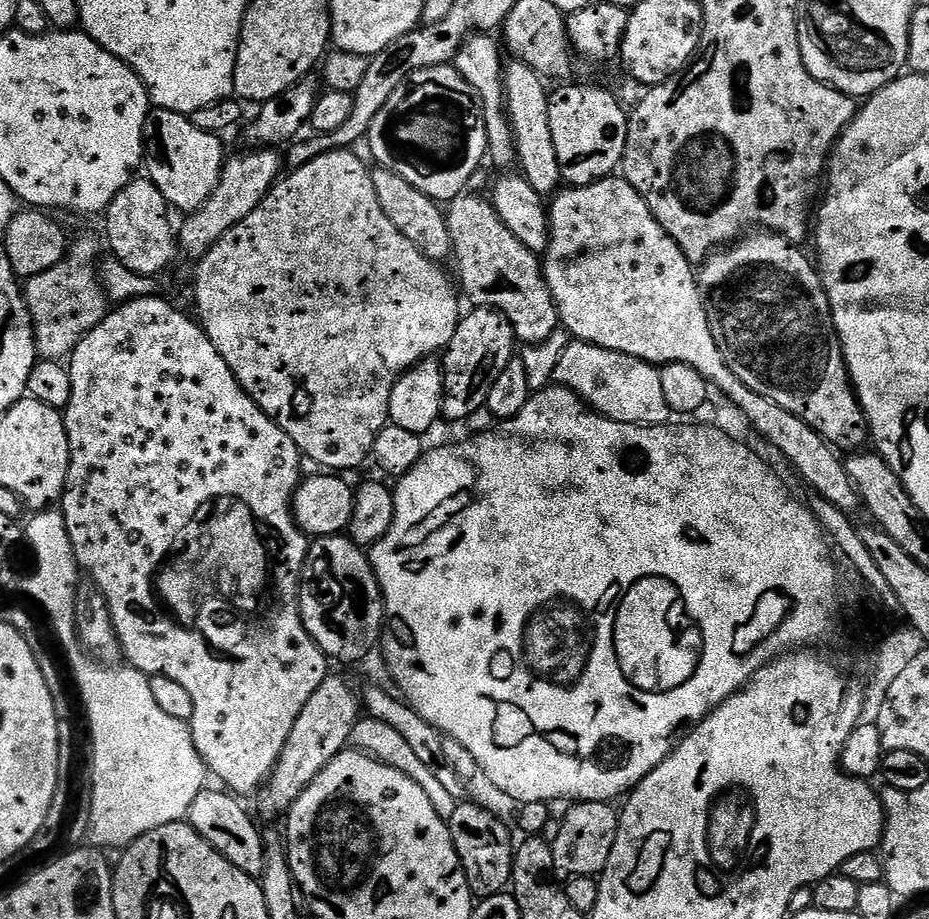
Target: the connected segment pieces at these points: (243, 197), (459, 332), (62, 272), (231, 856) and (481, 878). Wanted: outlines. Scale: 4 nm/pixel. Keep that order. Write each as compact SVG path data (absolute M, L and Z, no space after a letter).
M257 147L252 152L244 152L241 156L229 155L224 161L224 169L220 175L218 186L214 190L214 194L210 194L210 198L206 198L206 202L202 202L202 206L198 206L196 212L187 213L183 217L184 220L178 224L178 248L185 252L188 256L199 258L205 256L209 248L213 248L222 237L230 231L234 226L238 226L238 222L242 222L246 218L250 218L250 214L254 214L254 210L258 210L258 206L268 196L268 191L275 186L281 179L282 171L286 164L285 157L279 156L276 148Z
M473 307L460 317L460 325L454 330L447 348L442 353L444 370L444 401L442 416L446 420L471 421L476 411L483 409L490 398L490 390L498 374L514 358L518 341L510 322L494 308Z
M80 236L77 240L75 237L70 244L70 254L65 255L58 266L27 277L22 291L28 313L32 315L36 351L43 359L63 361L71 357L80 339L108 315L110 300L98 275L99 256L100 244L94 237Z
M219 791L200 792L198 798L194 798L194 802L190 806L186 817L187 823L191 824L192 829L198 835L206 838L206 842L210 842L210 846L214 846L214 850L218 854L222 854L222 858L226 858L234 866L238 866L238 870L242 870L247 876L259 878L264 874L266 843L264 844L263 838L260 837L259 830L252 825L247 810L236 801L239 799L227 791Z
M457 803L454 814L447 820L454 850L466 874L468 888L473 897L496 896L505 891L512 882L512 858L514 840L508 828L488 808L476 804Z

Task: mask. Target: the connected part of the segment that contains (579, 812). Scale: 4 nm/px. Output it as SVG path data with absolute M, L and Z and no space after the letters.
M585 800L572 808L560 820L558 838L553 842L554 870L560 882L573 880L575 876L599 877L606 862L610 862L610 850L614 850L614 838L618 838L620 817L611 803L602 800Z

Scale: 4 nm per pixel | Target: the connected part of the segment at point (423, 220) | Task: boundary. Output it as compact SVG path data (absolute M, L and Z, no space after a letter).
M376 166L371 169L371 174L378 206L382 206L382 214L394 222L394 230L398 230L398 234L407 238L428 260L444 262L447 256L449 259L453 250L445 209L437 201L422 194L418 186L410 186L402 174L394 174L394 170Z

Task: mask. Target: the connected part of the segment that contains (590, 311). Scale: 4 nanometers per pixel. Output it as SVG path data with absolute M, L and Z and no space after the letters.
M623 178L599 180L593 184L568 186L556 193L550 204L550 223L552 233L547 252L542 256L544 277L550 286L550 294L556 303L562 328L572 338L585 340L587 344L602 346L606 350L618 350L618 354L630 354L648 364L685 364L694 366L713 389L716 388L752 423L752 428L768 444L773 444L788 459L788 464L816 491L821 500L838 506L838 510L849 514L861 511L860 495L846 474L844 460L837 449L827 444L802 418L782 410L778 402L754 394L750 386L741 382L734 370L726 366L708 321L708 306L705 296L700 292L697 269L688 261L686 254L662 230L654 218L650 206Z

